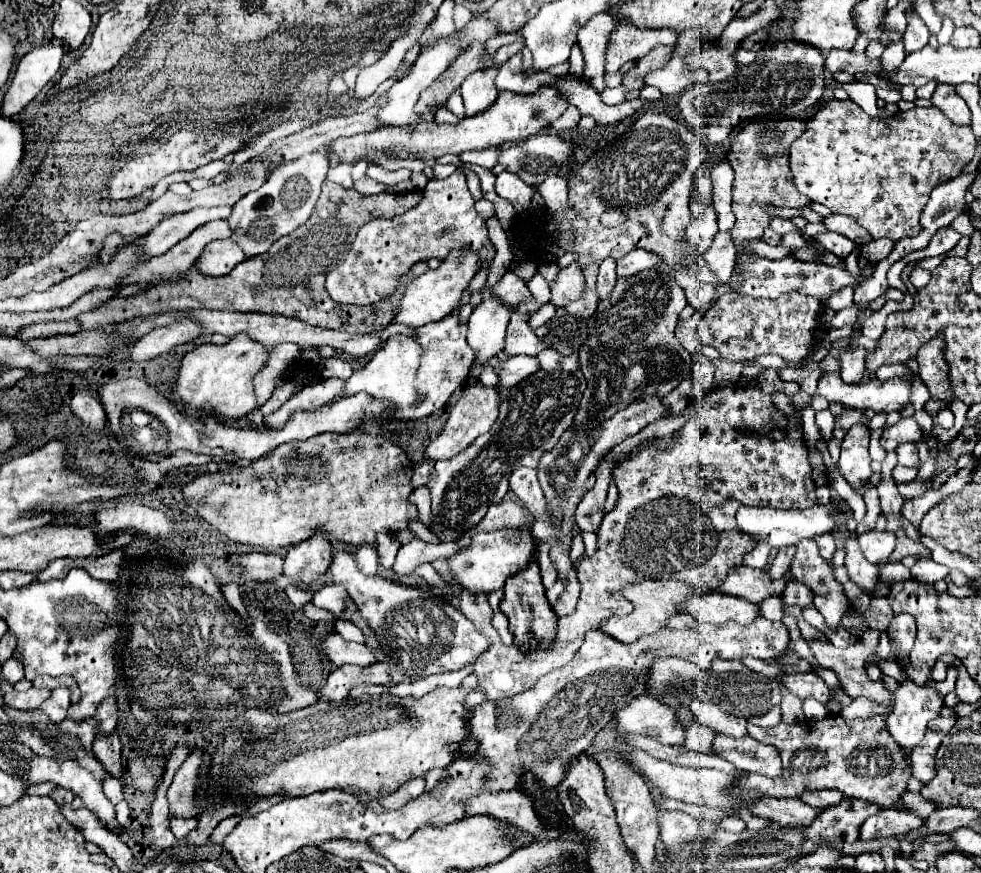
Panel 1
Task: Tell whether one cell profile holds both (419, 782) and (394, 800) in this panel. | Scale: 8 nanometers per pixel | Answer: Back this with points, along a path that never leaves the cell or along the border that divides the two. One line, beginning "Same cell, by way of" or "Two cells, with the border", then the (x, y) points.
Same cell, by way of (405, 788)

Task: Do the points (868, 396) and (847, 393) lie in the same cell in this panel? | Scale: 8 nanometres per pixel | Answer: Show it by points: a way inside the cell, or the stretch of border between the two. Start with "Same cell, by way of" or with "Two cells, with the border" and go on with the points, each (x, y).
Same cell, by way of (858, 395)

